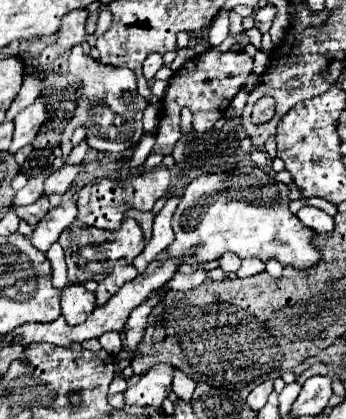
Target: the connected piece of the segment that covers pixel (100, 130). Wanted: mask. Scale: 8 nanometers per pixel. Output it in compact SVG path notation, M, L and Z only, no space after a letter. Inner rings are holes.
M74 46L70 52L70 74L82 82L82 88L78 90L78 108L74 110L74 116L70 118L64 140L72 136L74 128L84 126L88 144L94 150L100 152L112 152L120 154L132 146L138 144L142 130L142 112L146 108L146 100L136 92L136 76L132 70L126 68L112 68L98 64L94 58L86 56L82 52L82 46Z

